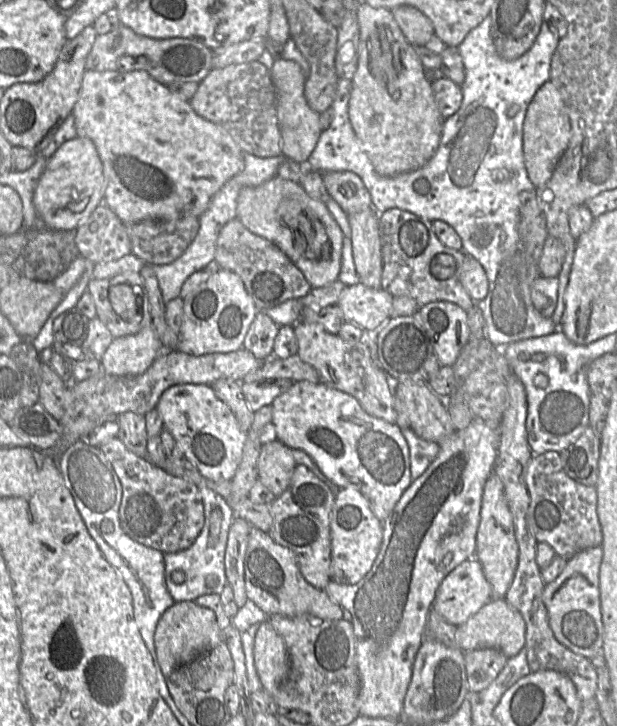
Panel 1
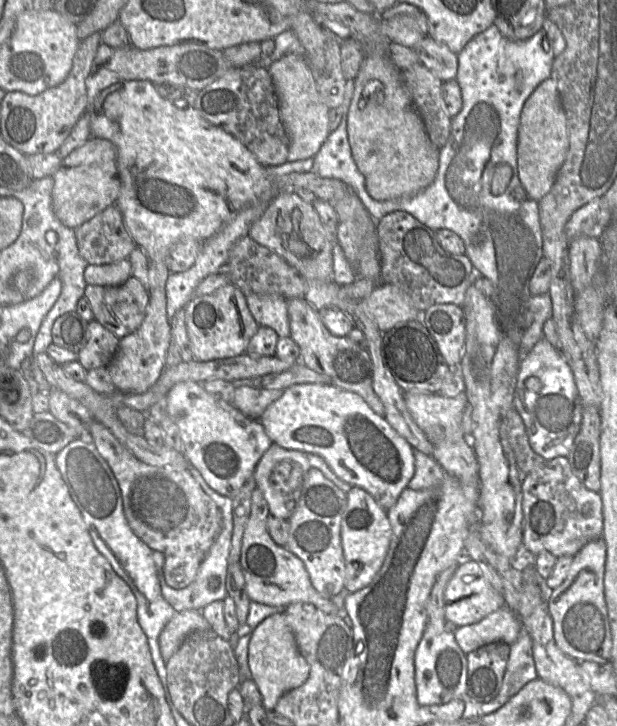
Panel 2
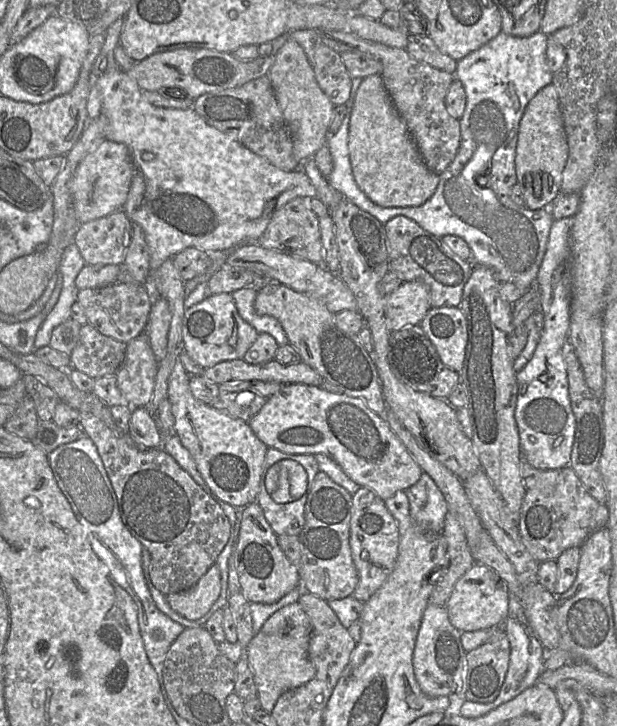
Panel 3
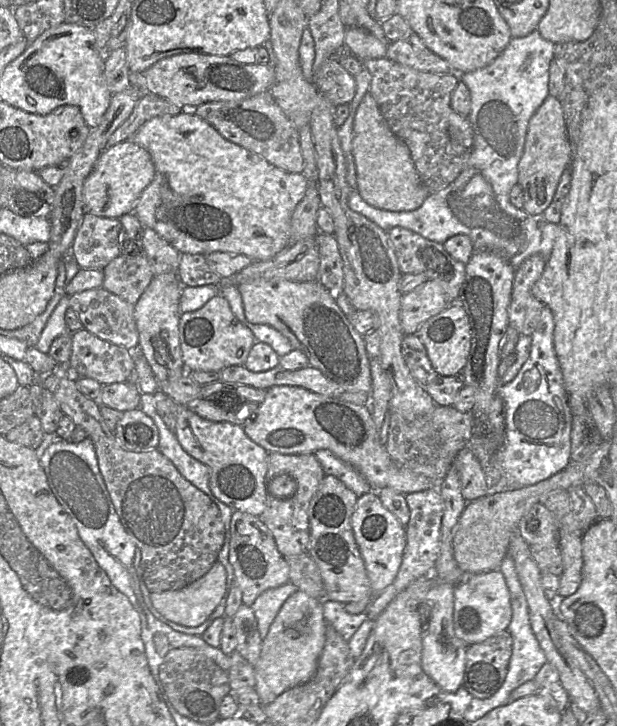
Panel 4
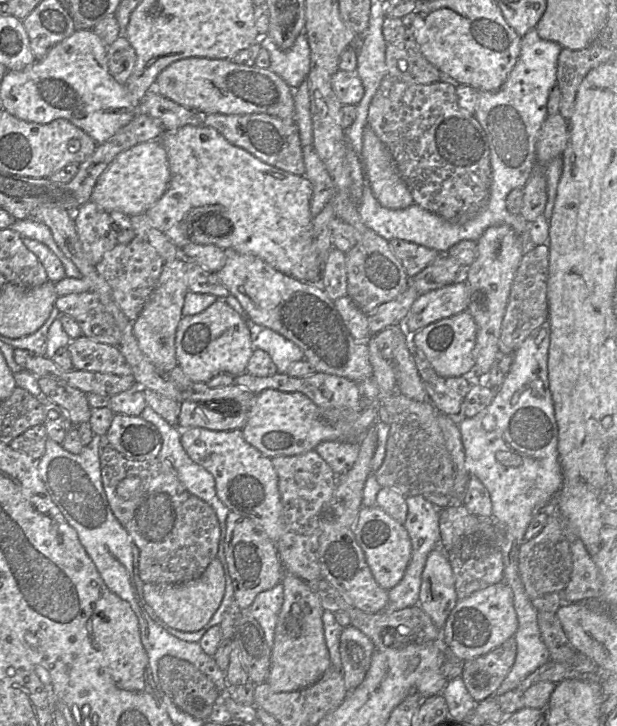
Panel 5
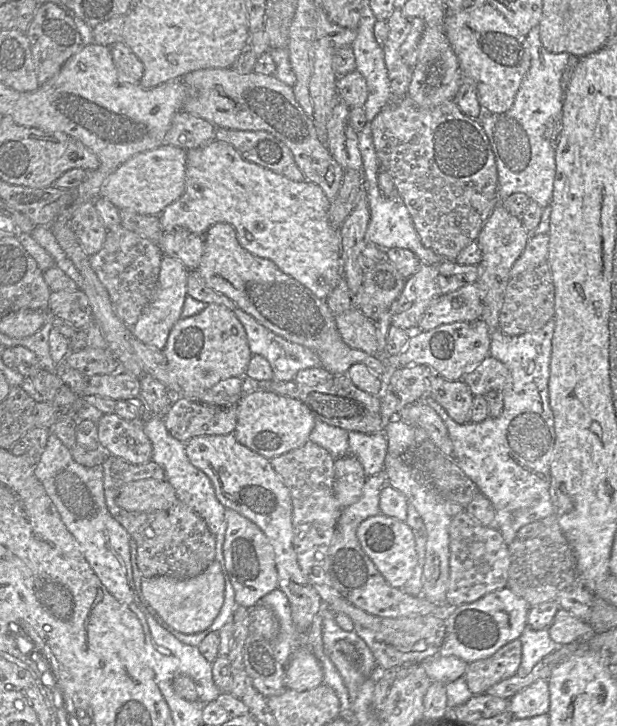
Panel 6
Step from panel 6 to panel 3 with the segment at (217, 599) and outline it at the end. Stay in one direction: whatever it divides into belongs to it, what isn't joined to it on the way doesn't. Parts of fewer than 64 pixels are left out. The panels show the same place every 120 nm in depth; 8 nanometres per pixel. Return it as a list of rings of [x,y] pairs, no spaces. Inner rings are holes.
[[[216,564],[201,577],[195,586],[176,594],[166,595],[175,612],[188,620],[198,620],[206,615],[221,592],[220,571]]]

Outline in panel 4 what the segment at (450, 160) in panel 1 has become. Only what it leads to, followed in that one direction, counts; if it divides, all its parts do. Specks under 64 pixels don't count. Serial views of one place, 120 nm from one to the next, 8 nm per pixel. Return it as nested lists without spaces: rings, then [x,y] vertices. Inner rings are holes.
[[[534,30],[525,37],[512,38],[489,65],[459,74],[460,81],[466,84],[471,95],[471,110],[467,117],[474,132],[472,153],[462,172],[451,184],[439,192],[430,193],[423,204],[413,211],[394,212],[375,208],[365,202],[358,192],[352,132],[357,108],[371,84],[371,74],[364,68],[354,76],[356,93],[349,103],[348,118],[338,128],[350,187],[348,206],[386,232],[400,226],[440,244],[455,235],[466,235],[474,251],[496,253],[515,269],[527,258],[539,253],[545,225],[558,224],[560,221],[562,206],[570,191],[571,172],[565,168],[552,202],[539,215],[530,215],[516,208],[510,202],[510,192],[518,184],[518,164],[524,151],[529,120],[549,95],[549,68],[554,59],[554,48],[553,42]]]

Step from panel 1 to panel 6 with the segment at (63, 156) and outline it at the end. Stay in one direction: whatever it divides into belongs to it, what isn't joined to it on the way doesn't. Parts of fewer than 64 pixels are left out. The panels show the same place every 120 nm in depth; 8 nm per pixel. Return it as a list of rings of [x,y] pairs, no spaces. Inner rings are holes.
[[[163,143],[134,155],[120,165],[106,180],[100,196],[112,202],[118,209],[158,216],[183,195],[185,187],[186,150]]]

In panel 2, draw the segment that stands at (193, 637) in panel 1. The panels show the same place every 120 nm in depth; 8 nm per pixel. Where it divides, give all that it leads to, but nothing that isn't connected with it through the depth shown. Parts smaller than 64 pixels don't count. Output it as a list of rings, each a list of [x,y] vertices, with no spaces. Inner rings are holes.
[[[199,610],[176,612],[159,636],[160,652],[165,663],[178,650],[184,639],[197,630],[210,629],[210,625]]]

